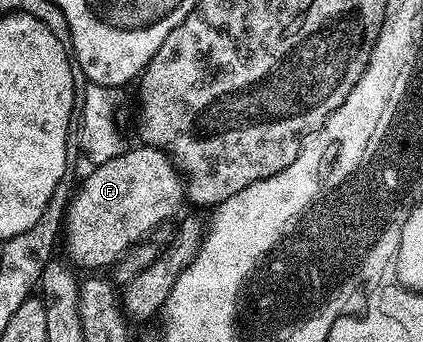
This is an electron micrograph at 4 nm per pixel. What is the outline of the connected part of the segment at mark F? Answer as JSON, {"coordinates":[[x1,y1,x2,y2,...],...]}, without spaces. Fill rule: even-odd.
{"coordinates":[[137,144,137,147,126,149,113,160,101,165,94,165,85,179,80,179,75,193,69,201,68,211,63,221,63,240,69,244,68,257,78,267,90,266,90,271,97,272,100,266,112,267,125,255,132,246,136,246,157,226,170,221,173,213,187,198,187,186,183,181,183,174,177,168,172,158,153,146]]}

